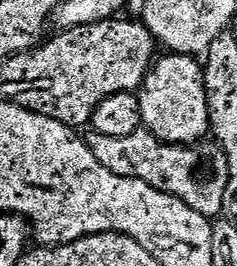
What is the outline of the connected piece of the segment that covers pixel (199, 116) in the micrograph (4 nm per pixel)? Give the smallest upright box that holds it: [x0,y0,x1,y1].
[137,53,212,143]

